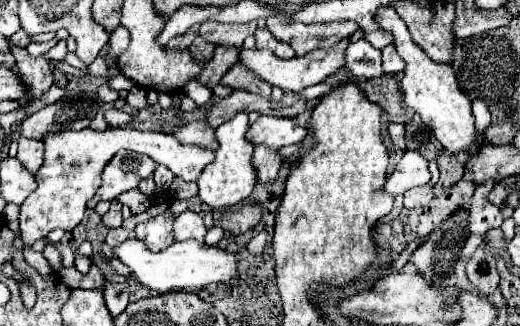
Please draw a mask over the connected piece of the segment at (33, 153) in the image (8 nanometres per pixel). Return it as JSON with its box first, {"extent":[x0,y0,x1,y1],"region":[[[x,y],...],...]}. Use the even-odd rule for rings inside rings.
{"extent":[17,137,43,173],"region":[[[19,137],[17,159],[25,165],[25,169],[29,173],[37,173],[39,167],[41,167],[41,163],[43,163],[43,143]]]}

